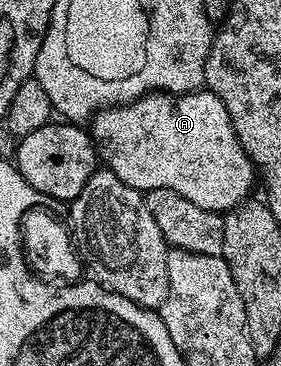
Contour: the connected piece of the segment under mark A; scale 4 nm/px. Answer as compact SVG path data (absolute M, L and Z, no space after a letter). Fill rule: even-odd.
M206 90L182 94L149 92L129 104L103 108L91 116L89 135L98 159L107 163L106 171L117 174L125 186L133 186L144 194L149 190L174 190L181 198L201 206L201 210L226 214L248 199L251 187L257 184L255 166L233 130L225 102Z

